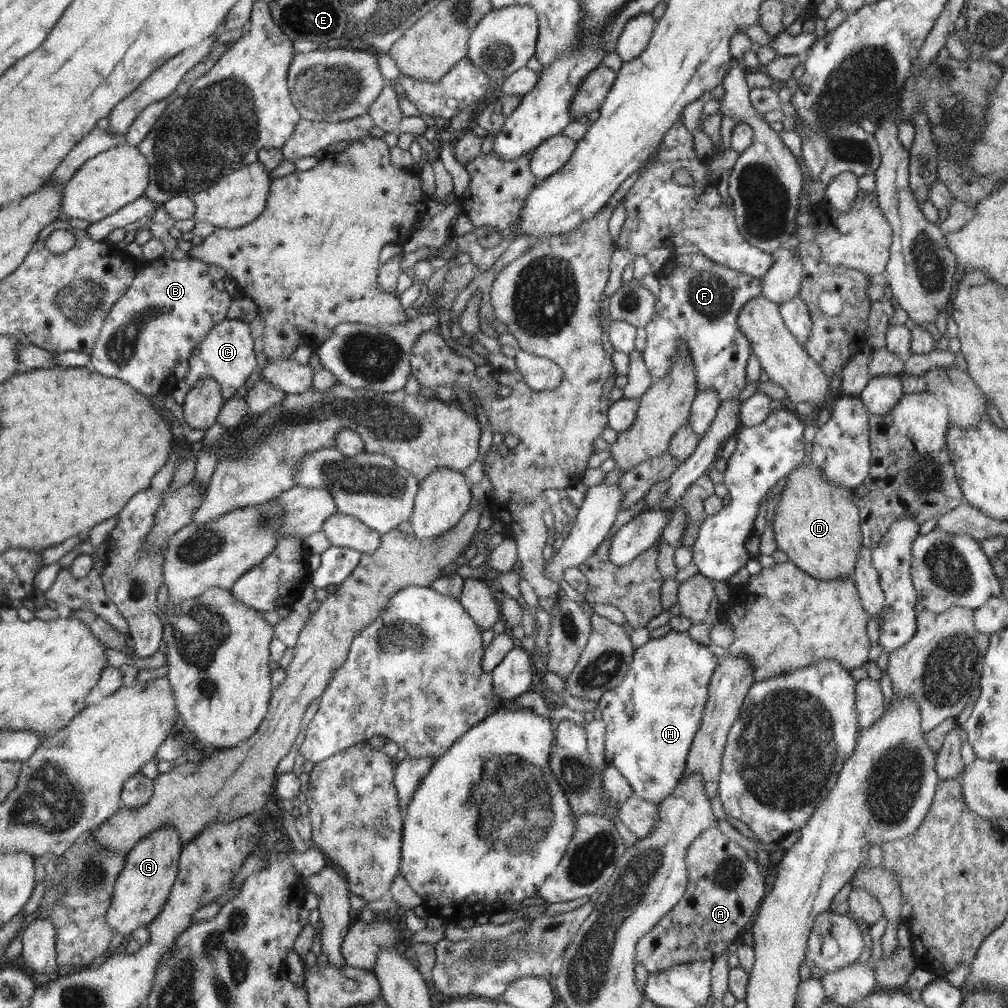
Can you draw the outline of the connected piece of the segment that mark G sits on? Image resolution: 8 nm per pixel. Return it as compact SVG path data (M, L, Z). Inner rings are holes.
M164 825L142 837L127 852L111 905L106 912L106 924L112 928L114 935L122 934L123 938L131 938L133 931L146 928L162 912L179 871L181 845L176 828Z

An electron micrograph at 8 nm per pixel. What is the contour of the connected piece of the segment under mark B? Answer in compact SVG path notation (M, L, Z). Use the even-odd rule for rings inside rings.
M162 256L147 262L110 309L91 352L91 370L105 377L123 380L149 399L155 398L155 394L161 390L169 390L179 380L184 380L192 351L215 324L227 318L232 291L217 290L214 284L214 279L208 275L206 263L201 260L176 260Z

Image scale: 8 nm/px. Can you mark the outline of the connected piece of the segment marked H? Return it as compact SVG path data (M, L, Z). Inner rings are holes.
M669 631L662 637L652 637L635 649L630 668L624 680L605 692L597 706L605 724L606 762L616 767L632 787L634 795L660 804L674 792L687 765L692 741L700 728L714 669L722 657L716 657L707 645L692 640L687 632Z

